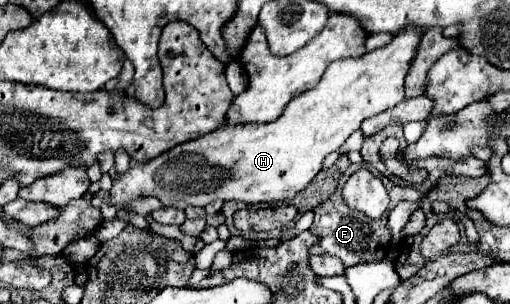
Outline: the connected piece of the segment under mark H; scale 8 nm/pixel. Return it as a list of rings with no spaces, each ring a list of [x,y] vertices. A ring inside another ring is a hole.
[[[407,28],[395,34],[387,48],[329,64],[321,82],[291,100],[285,112],[273,122],[247,126],[225,124],[123,174],[117,172],[109,190],[109,204],[129,204],[135,198],[155,196],[163,206],[185,210],[187,206],[205,208],[213,200],[273,204],[293,198],[315,178],[323,158],[339,150],[361,128],[363,120],[405,100],[403,80],[421,36],[423,32],[419,28]]]

